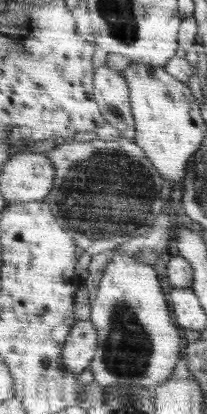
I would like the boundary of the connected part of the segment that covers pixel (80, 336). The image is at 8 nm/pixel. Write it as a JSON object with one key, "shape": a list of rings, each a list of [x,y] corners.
{"shape":[[[80,319],[68,337],[64,348],[64,365],[72,373],[82,374],[91,368],[100,348],[100,331],[90,319]]]}

